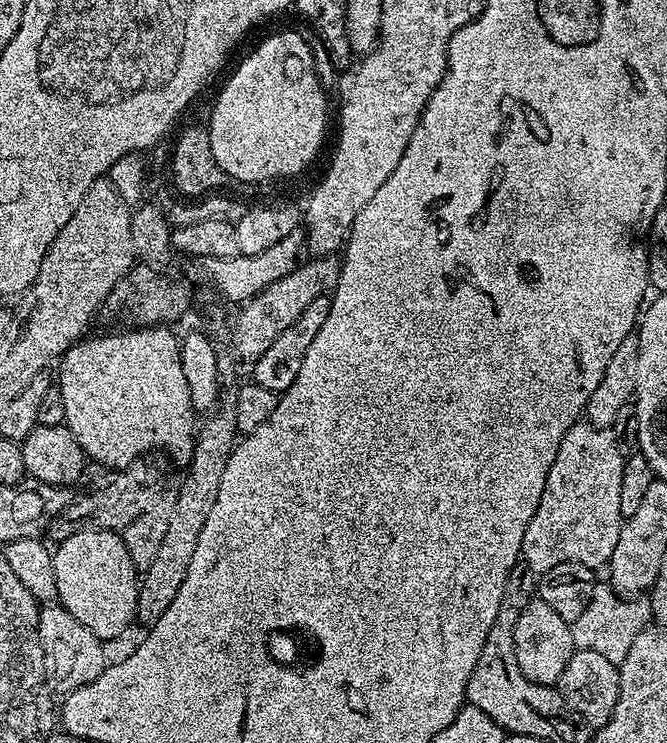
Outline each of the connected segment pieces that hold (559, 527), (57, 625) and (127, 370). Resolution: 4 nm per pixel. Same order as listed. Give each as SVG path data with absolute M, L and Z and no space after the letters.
M577 422L570 430L566 430L566 438L562 438L558 446L554 466L550 466L546 474L546 486L542 490L538 510L534 510L530 526L526 526L526 538L520 547L523 563L532 572L543 573L544 564L555 566L571 563L599 570L607 565L614 554L614 546L618 546L618 534L622 523L620 511L625 457L620 456L615 442L608 435L607 431L594 428L586 422Z
M63 606L41 607L38 630L40 631L40 645L44 651L44 683L53 693L67 694L73 692L90 682L94 682L94 678L103 674L106 667L106 659L104 660L105 645L94 633L86 630L86 626L82 626L82 622L78 622L78 618L74 618L74 614L70 614Z
M140 326L136 330L124 332L121 336L85 339L73 344L64 353L58 364L58 387L62 394L62 406L66 406L64 424L74 434L89 461L97 460L111 470L130 466L138 459L138 454L148 454L151 448L161 448L174 463L186 466L192 461L198 419L190 402L186 374L182 374L180 340L168 326Z

